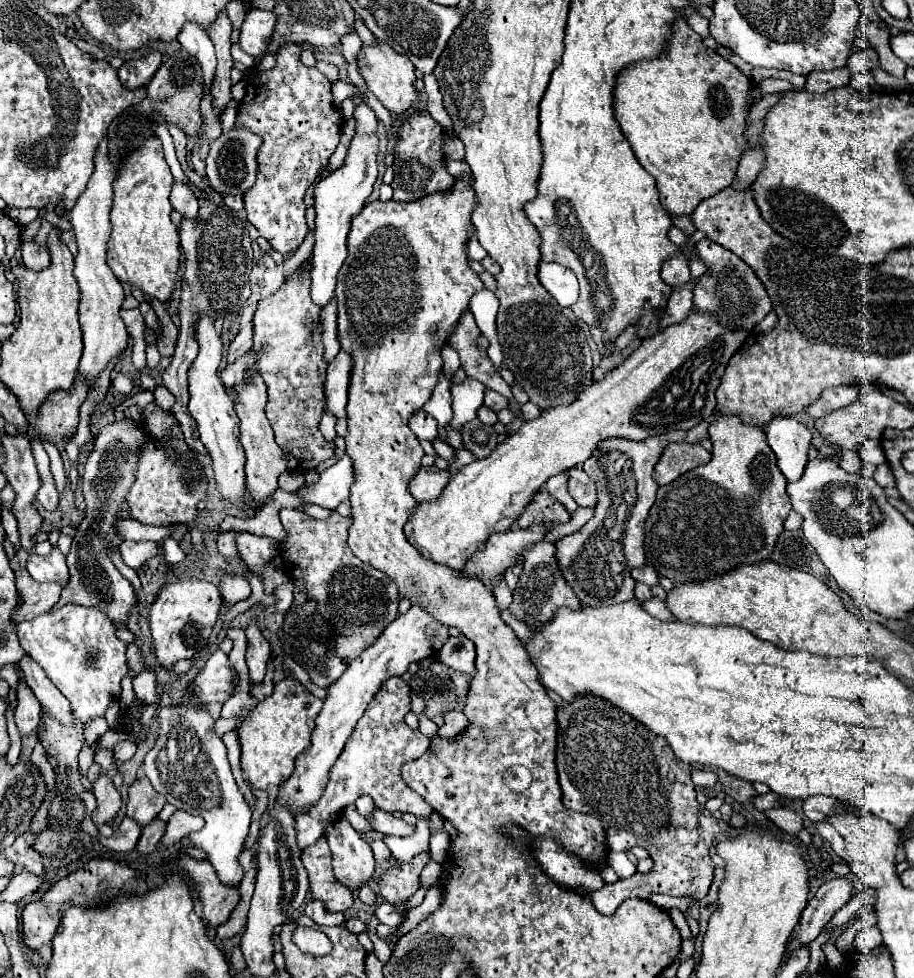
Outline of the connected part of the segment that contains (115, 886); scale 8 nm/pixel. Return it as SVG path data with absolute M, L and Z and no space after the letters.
M92 858L88 864L78 868L76 872L60 878L58 882L52 884L52 888L34 902L28 902L22 910L22 926L24 926L24 942L26 946L38 950L42 944L52 942L56 928L60 924L60 918L66 908L82 904L82 906L96 906L96 904L106 904L114 894L118 892L130 892L130 894L144 894L148 890L148 884L140 872L134 868L110 860L110 858Z

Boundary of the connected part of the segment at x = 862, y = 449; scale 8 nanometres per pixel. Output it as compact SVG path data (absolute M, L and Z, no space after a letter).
M866 440L857 449L857 454L864 464L880 465L886 462L886 457L880 440Z

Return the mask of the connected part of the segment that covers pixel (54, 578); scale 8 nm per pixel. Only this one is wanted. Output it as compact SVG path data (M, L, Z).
M52 546L52 552L48 556L30 554L26 560L26 570L30 576L36 576L38 582L68 582L66 556L58 546Z

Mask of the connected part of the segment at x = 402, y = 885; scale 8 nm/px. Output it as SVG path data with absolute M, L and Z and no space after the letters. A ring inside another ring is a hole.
M428 852L418 854L408 864L394 864L382 878L380 878L380 896L394 904L400 914L406 914L406 910L400 908L402 902L406 902L408 896L412 896L418 890L418 876L422 868L428 864Z

